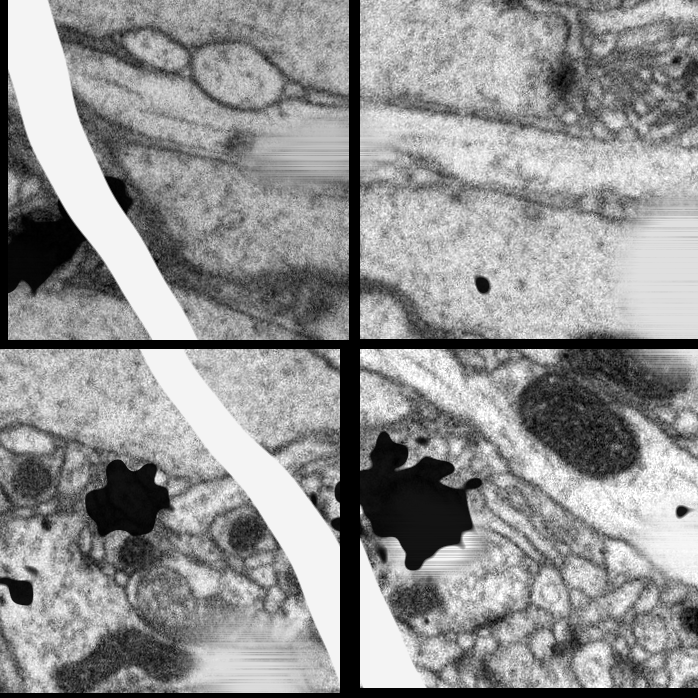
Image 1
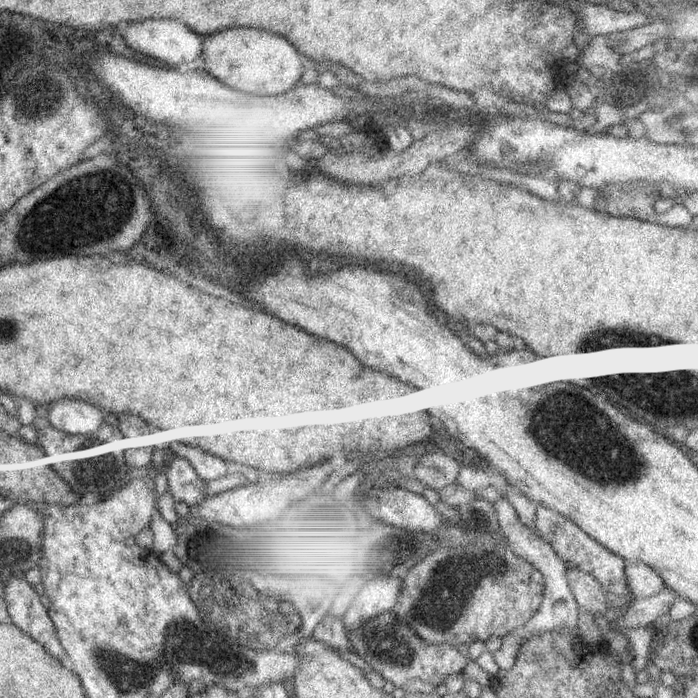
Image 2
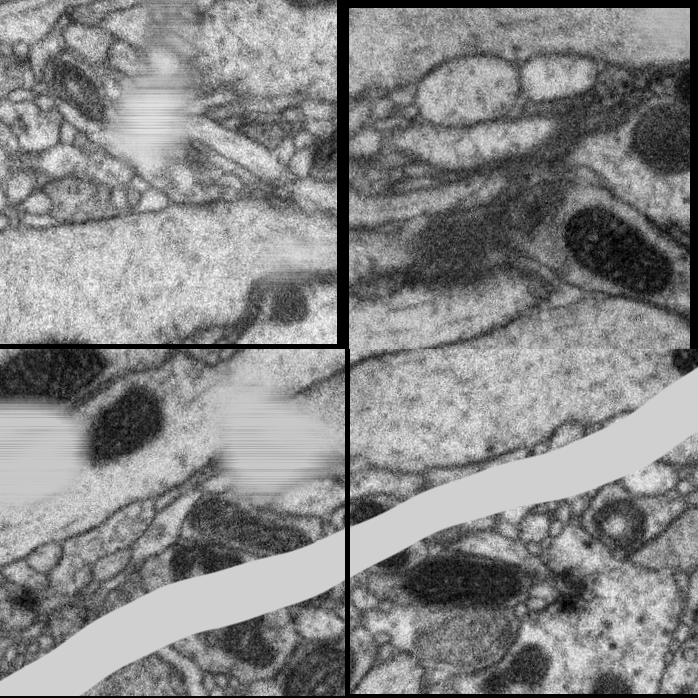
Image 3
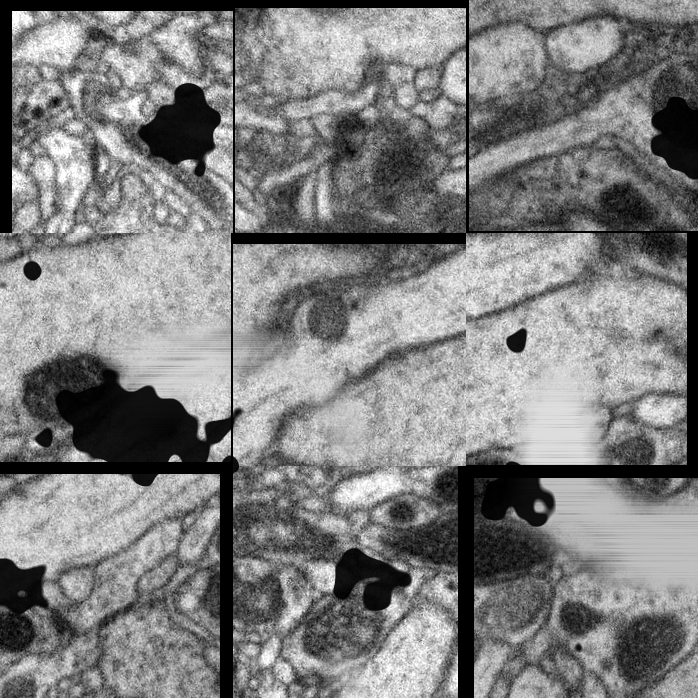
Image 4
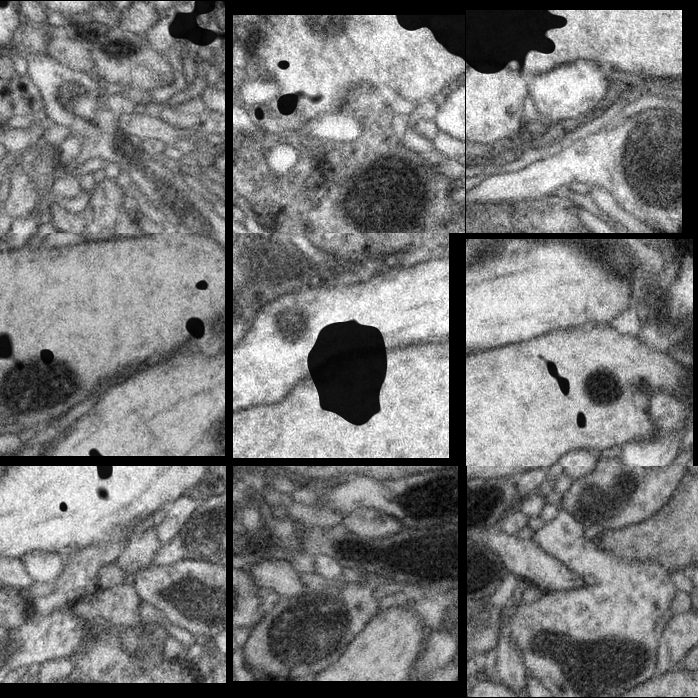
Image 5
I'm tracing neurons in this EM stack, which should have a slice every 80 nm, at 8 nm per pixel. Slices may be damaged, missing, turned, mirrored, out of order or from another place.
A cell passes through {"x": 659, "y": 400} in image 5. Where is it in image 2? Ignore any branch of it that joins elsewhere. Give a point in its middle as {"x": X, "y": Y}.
{"x": 74, "y": 417}

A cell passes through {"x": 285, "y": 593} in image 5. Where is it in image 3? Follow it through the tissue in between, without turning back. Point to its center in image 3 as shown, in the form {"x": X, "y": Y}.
{"x": 317, "y": 624}

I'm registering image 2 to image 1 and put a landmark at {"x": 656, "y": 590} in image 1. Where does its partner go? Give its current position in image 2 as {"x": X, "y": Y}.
{"x": 672, "y": 610}

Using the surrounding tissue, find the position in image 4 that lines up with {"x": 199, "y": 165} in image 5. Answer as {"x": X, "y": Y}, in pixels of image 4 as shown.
{"x": 227, "y": 160}

